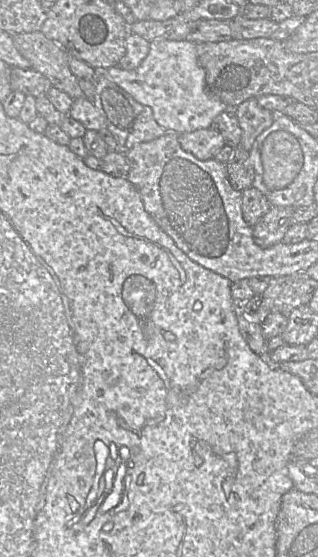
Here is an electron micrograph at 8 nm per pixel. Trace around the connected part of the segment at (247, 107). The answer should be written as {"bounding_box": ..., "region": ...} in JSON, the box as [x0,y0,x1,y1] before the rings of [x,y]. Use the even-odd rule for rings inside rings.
{"bounding_box":[235,98,277,152],"region":[[[257,98],[245,100],[235,111],[242,130],[238,146],[250,152],[255,139],[272,125],[277,114],[260,106]]]}

